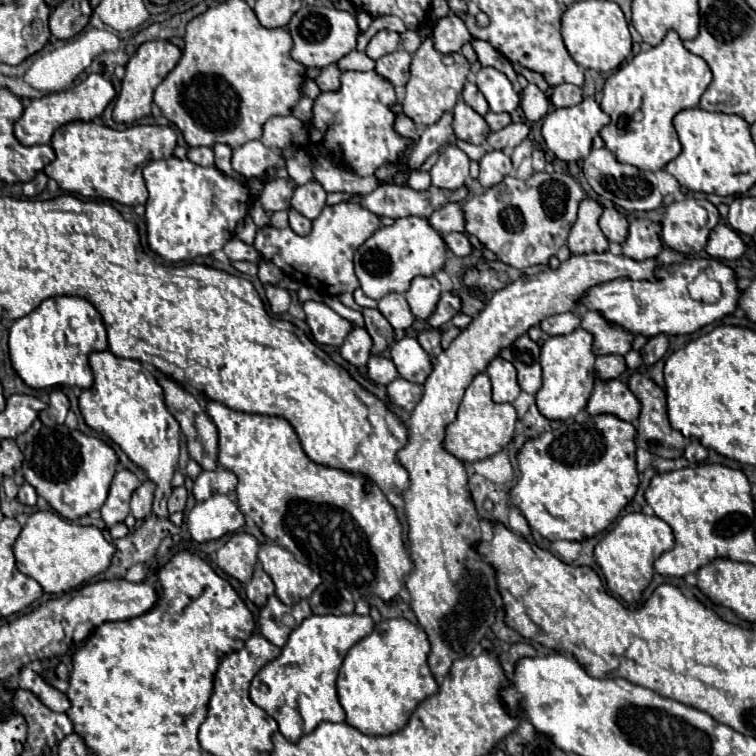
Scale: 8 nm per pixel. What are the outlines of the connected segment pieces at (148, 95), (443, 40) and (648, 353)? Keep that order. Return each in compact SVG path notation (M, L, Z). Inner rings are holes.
M155 40L155 42L141 44L137 54L125 66L125 78L123 78L123 84L121 84L121 92L119 92L117 100L115 100L113 120L129 124L129 122L135 122L135 120L139 120L143 116L149 116L155 88L175 68L179 58L181 58L181 50L175 44L167 42L167 40Z
M449 14L441 18L433 28L433 42L441 54L455 54L461 52L461 46L471 40L471 34L461 18Z
M657 334L657 336L649 338L649 342L645 344L645 348L641 350L643 362L645 362L647 366L653 366L655 362L659 362L659 360L665 356L667 348L669 348L669 340L667 340L665 334Z

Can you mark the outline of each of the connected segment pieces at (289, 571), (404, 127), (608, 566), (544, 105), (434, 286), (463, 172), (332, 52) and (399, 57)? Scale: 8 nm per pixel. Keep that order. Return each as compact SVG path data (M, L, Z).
M263 544L259 550L259 562L275 584L275 594L285 606L297 604L297 600L309 598L321 584L319 574L309 566L295 560L295 556L277 544Z
M397 104L397 106L393 106L393 110L399 114L399 118L397 118L397 122L395 122L395 130L401 134L401 136L405 136L405 138L411 138L413 142L419 138L417 136L417 132L415 132L415 124L403 114L403 110L401 110L401 106Z
M631 512L623 516L611 528L611 532L605 534L605 538L595 546L593 554L597 564L601 566L609 590L621 596L627 604L633 604L641 598L643 590L649 586L653 578L653 562L671 548L673 548L673 532L663 520L659 520L657 516Z
M529 84L521 94L521 108L523 108L523 114L527 116L527 120L535 122L547 114L549 100L535 84Z
M417 276L411 280L409 290L405 292L405 298L409 302L409 308L415 318L427 320L441 296L441 284L435 276Z
M453 142L445 144L439 152L439 160L429 172L433 186L445 190L461 188L469 178L469 162L469 156L463 150L459 150Z
M303 6L289 22L289 32L295 44L291 50L293 60L303 64L305 68L325 68L329 64L337 64L355 48L359 28L349 12L325 6Z
M399 48L399 50L379 58L375 70L383 78L393 82L393 86L405 86L409 80L409 64L411 64L411 54L405 52L403 48Z

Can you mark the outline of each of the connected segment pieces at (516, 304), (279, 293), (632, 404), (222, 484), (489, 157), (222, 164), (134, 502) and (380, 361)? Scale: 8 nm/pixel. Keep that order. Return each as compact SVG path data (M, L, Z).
M591 252L571 256L557 270L547 268L539 274L523 274L513 284L495 292L471 324L435 358L433 372L423 384L423 398L407 420L409 440L397 452L397 460L409 472L411 482L401 494L409 524L409 556L413 558L413 570L405 578L405 588L411 596L409 606L429 638L429 668L437 680L449 672L451 656L469 656L475 650L479 640L487 636L489 626L493 626L497 606L503 606L495 568L477 552L481 520L467 488L467 472L463 462L443 448L445 428L455 420L465 388L477 374L485 372L487 364L499 356L499 350L511 346L531 326L537 326L547 316L575 310L577 300L591 286L615 278L655 280L657 268L661 268L657 258L639 262L623 254Z
M265 286L265 290L267 290L267 300L269 300L269 306L271 306L273 314L277 314L277 316L285 314L287 308L289 308L289 302L291 302L287 290L285 288L275 288L275 286Z
M597 380L593 396L587 402L585 408L591 416L595 414L613 414L625 422L635 424L641 404L629 390L629 386L623 380Z
M217 468L213 472L201 472L193 486L193 496L197 502L207 500L213 494L231 494L237 486L237 478L233 472L225 468Z
M489 150L481 162L479 162L479 182L483 188L491 188L493 184L499 184L507 174L511 174L513 166L511 166L511 158L505 156L503 152L497 150Z
M215 144L213 146L215 150L215 166L225 172L227 176L239 176L233 168L231 168L231 148L225 146L225 144Z
M145 480L133 494L131 498L131 514L137 520L143 520L145 516L151 514L151 502L153 502L153 492L155 492L155 484L151 480Z
M371 356L367 362L367 378L375 384L387 386L389 382L393 382L397 378L395 364L383 356Z

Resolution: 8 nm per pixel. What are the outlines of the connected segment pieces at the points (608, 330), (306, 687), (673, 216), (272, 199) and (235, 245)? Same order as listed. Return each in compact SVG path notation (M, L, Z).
M585 312L581 318L581 328L593 334L595 356L605 356L605 354L625 356L635 340L633 334L625 332L623 328L617 328L615 324L609 324L605 318L601 318L599 312Z
M309 616L291 634L281 654L257 672L251 680L249 696L277 724L279 732L297 742L303 734L313 732L321 722L345 722L345 712L337 700L335 680L343 658L357 640L373 630L371 616Z
M688 196L665 208L661 218L661 240L675 252L701 252L717 222L719 212L709 200Z
M277 178L277 180L269 182L269 184L263 188L261 196L259 196L259 202L263 204L263 210L265 210L265 212L287 210L293 188L295 188L295 184L293 184L291 180L285 180L285 178Z
M231 238L231 240L229 240L229 244L225 244L223 252L227 254L227 258L229 258L231 262L235 262L235 260L259 262L259 260L261 260L261 254L259 254L253 246L249 246L249 244L245 244L245 242L237 240L237 238Z

